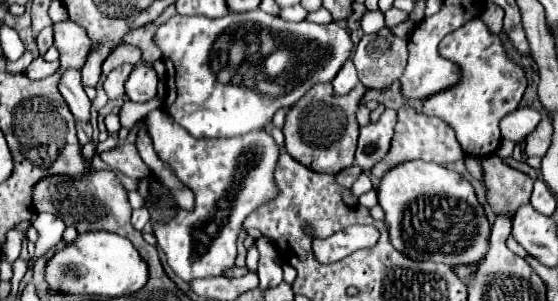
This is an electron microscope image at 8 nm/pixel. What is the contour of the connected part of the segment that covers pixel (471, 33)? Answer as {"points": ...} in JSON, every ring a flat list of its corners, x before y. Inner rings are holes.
{"points":[[479,18,465,22,461,28,445,36,439,44,439,52,461,68,461,80,455,86,429,96,423,102,423,114,437,116,451,124,465,154,479,158,489,156,489,152,495,152,501,144,501,118,519,108,527,88,527,76,523,68,507,56,501,36,491,34]]}

